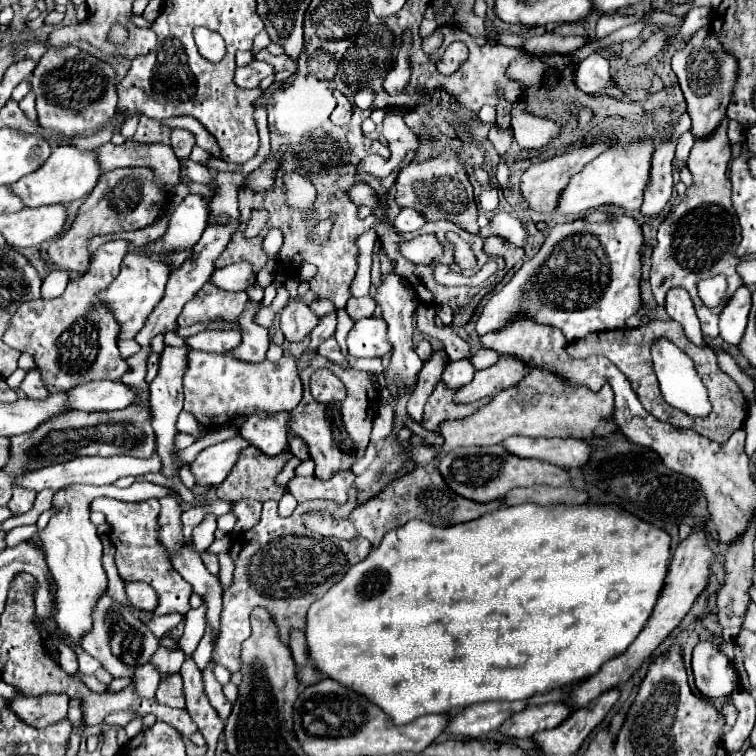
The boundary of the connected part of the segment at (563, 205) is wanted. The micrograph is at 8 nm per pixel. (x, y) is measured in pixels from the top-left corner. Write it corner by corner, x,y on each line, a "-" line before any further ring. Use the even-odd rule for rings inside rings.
644,140
644,142
634,142
626,148
608,150
600,154
590,164
586,164
582,172
570,178
568,186
562,190
558,198
556,212
562,216
580,216
586,214
586,210
600,206
618,206
624,208
626,212
638,210
642,204
642,192
648,184
652,152
654,152
652,142

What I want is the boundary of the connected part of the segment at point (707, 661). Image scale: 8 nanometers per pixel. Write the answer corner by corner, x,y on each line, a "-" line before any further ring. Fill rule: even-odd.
700,640
692,654
692,672
698,690
714,700
728,698
738,686
738,674
732,662
710,640

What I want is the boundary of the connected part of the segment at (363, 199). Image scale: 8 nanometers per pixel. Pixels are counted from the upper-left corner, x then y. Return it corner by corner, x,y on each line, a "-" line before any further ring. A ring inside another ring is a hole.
358,182
354,188
350,189
349,196
358,206
370,206
373,214
377,214
379,211
375,192
368,184

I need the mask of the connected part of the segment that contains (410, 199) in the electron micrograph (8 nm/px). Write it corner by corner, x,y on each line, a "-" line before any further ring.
446,148
446,152
438,158
412,162
404,166
396,180
396,202
402,208
414,208
422,212
428,220
448,220
470,234
478,234
480,228
476,224
478,212
476,212
474,194
472,194
472,184
462,164
464,162
458,158
458,154

